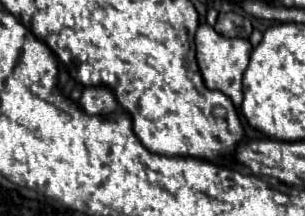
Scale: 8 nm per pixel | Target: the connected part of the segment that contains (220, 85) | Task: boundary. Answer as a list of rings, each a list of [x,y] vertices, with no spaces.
[[[201,24],[197,28],[197,34],[195,34],[195,48],[197,48],[197,62],[199,62],[201,76],[205,80],[205,86],[209,90],[223,92],[225,96],[229,96],[233,100],[235,106],[241,106],[241,100],[243,100],[243,88],[241,88],[243,72],[249,66],[249,56],[251,56],[251,50],[253,50],[249,40],[241,40],[241,38],[229,40],[229,38],[223,38],[221,34],[217,34],[211,26]]]

